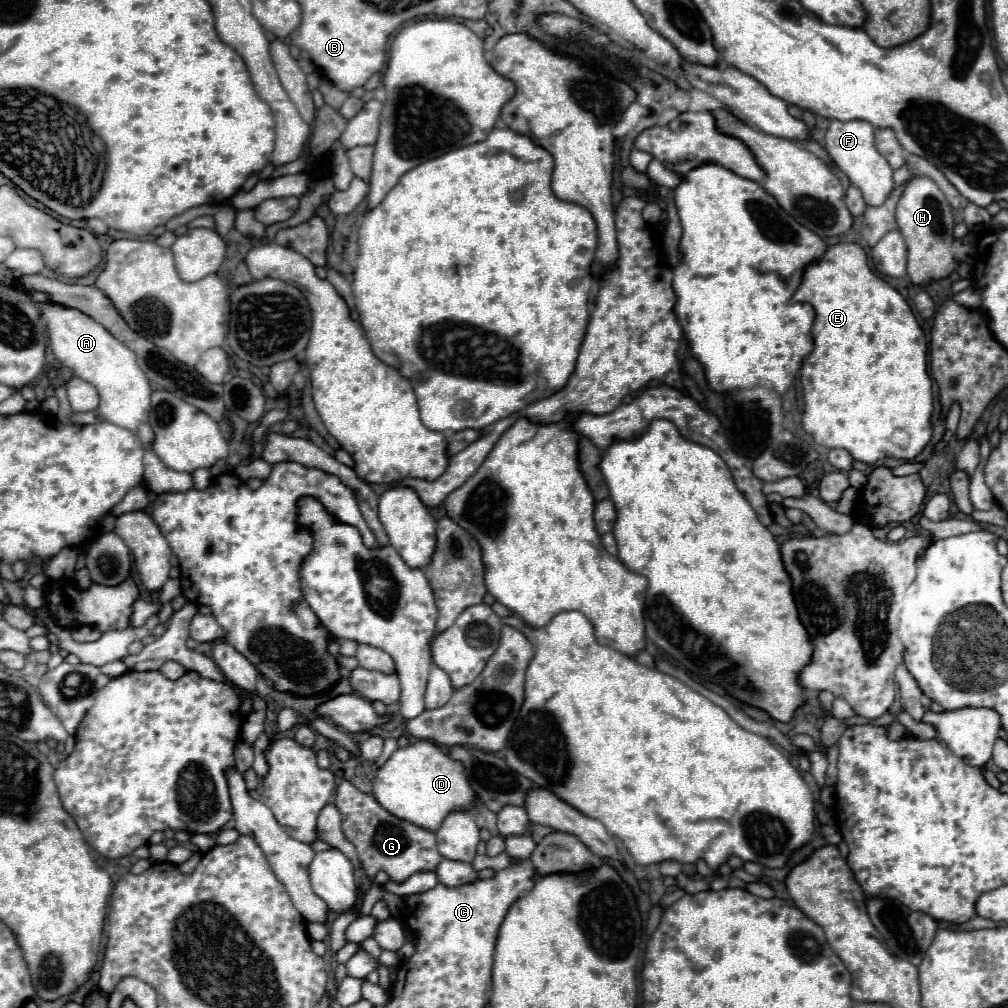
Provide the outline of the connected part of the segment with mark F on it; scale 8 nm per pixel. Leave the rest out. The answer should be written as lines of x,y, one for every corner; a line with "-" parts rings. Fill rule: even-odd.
830,121
826,129
824,147
834,163
844,171
854,187
858,187
868,205
882,205
888,193
894,189
892,167
874,147
874,127
868,121

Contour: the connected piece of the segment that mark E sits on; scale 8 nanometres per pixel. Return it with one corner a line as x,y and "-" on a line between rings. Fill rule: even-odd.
838,243
834,247
830,247
826,251
826,255
808,265
806,273
804,273
804,281
798,287
794,301
804,301
810,303
816,309
816,319
812,325
812,337
814,337
814,351
806,357
802,369
800,369
800,381
804,387
804,415
802,415
802,427
808,435
812,435
812,439
828,449
846,449
856,461
862,463
876,463
884,457
896,457
896,459
904,459
904,461
914,461
922,449
930,443
932,439
932,413
934,413
934,395
932,395
932,379
928,375
928,345
926,345
926,337
924,331
920,329
910,305
906,303
906,299
892,289
884,279
876,277
872,273
872,269
868,267
868,257
864,253
864,249
856,243

